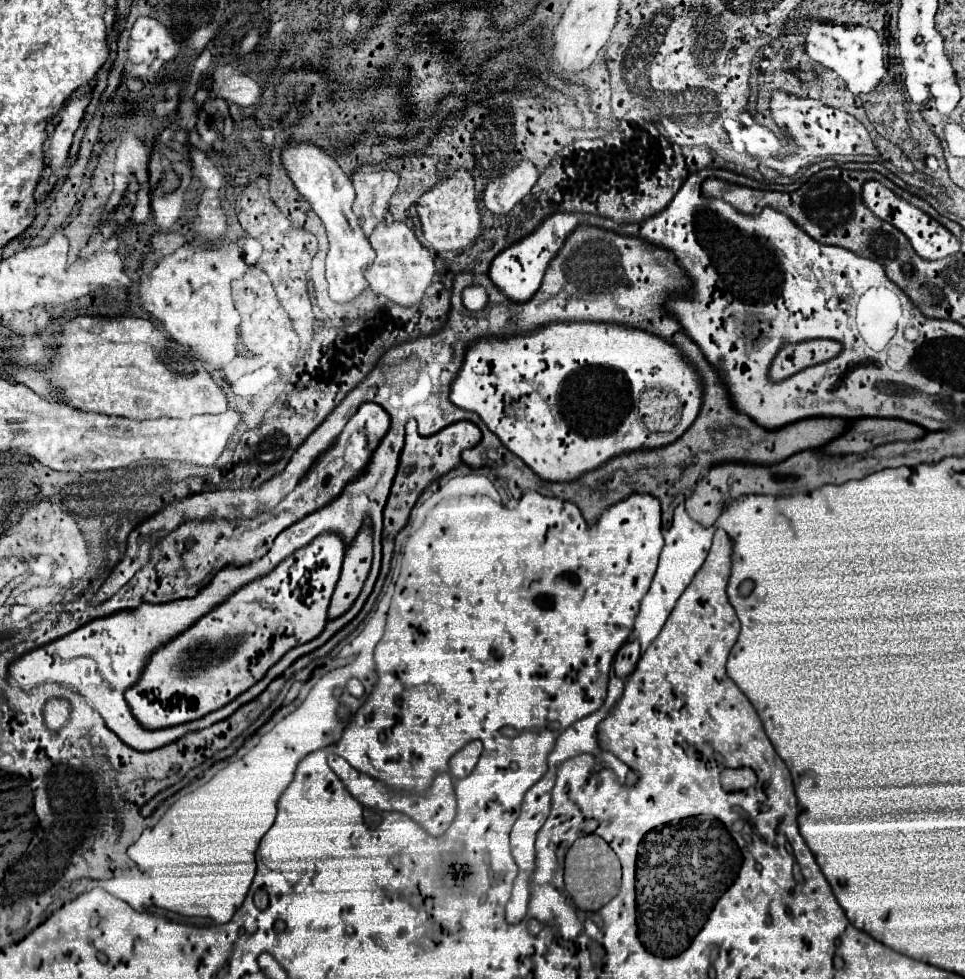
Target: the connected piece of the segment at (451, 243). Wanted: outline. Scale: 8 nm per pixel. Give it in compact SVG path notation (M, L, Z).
M457 170L453 176L439 180L417 200L417 214L425 240L437 252L467 248L479 236L481 230L481 214L477 208L473 176L467 170Z

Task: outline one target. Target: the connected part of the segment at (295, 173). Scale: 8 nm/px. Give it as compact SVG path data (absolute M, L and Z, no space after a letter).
M289 140L283 146L281 162L289 178L293 180L297 192L311 204L313 212L323 220L329 236L329 254L327 254L327 282L329 282L329 296L335 302L349 302L357 298L365 288L365 270L373 264L375 250L371 248L367 236L363 234L357 216L353 214L351 206L355 200L355 188L347 174L339 168L335 158L325 154L323 148L311 142L297 142Z

